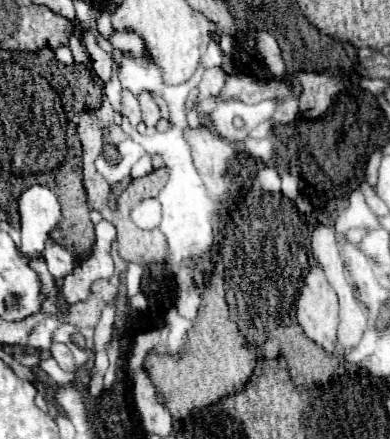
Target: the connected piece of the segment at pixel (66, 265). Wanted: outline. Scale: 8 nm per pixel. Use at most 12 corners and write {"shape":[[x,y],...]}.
{"shape":[[52,239],[44,259],[54,279],[64,279],[76,267],[74,255]]}

